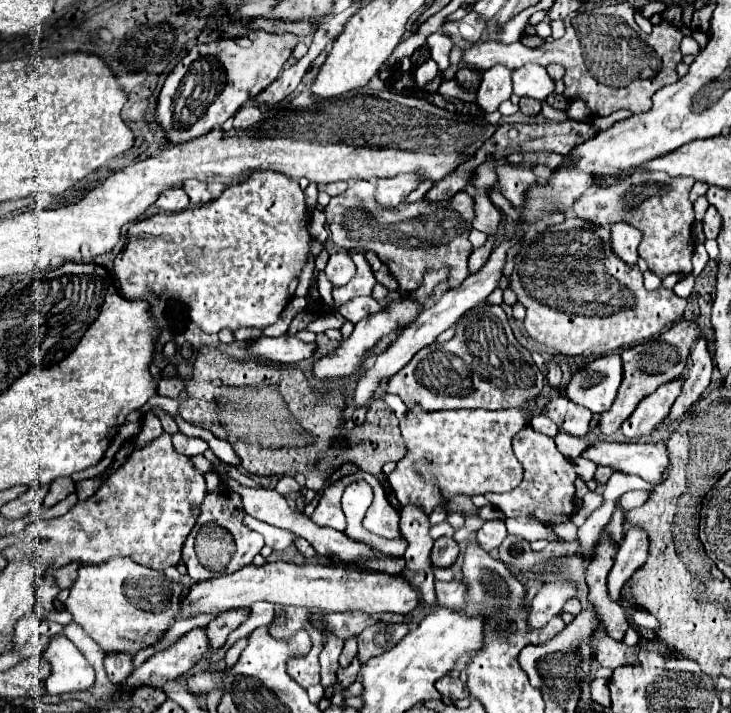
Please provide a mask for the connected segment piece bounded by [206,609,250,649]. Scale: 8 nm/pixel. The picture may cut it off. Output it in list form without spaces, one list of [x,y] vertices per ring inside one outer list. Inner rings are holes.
[[[236,609],[236,611],[220,613],[216,619],[212,619],[212,621],[206,625],[206,637],[208,637],[208,641],[210,641],[210,649],[224,647],[226,637],[228,637],[242,621],[246,621],[248,615],[250,615],[248,611]]]

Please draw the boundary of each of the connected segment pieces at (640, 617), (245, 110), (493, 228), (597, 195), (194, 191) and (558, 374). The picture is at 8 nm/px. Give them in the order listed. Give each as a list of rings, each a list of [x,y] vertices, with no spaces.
[[[636,609],[634,621],[636,621],[638,625],[642,625],[642,627],[648,627],[648,629],[658,629],[658,627],[660,627],[660,621],[658,621],[654,615],[650,615],[650,613],[642,611],[642,609]]]
[[[244,105],[242,109],[238,109],[238,113],[234,115],[234,129],[250,129],[254,123],[262,121],[262,113],[258,107],[254,105]]]
[[[478,193],[474,197],[474,201],[476,201],[476,205],[474,205],[476,219],[474,219],[472,227],[486,235],[496,235],[500,231],[500,223],[504,221],[502,213],[492,205],[492,201],[488,199],[486,193]]]
[[[632,173],[626,179],[614,181],[614,185],[602,185],[602,189],[584,193],[574,203],[574,215],[590,221],[596,227],[610,227],[618,221],[626,221],[642,231],[642,243],[638,245],[638,257],[648,263],[648,269],[658,277],[672,273],[692,273],[692,225],[694,209],[688,193],[694,185],[692,177],[666,177],[666,173]]]
[[[194,179],[186,181],[186,183],[184,183],[184,191],[188,193],[190,205],[192,205],[192,207],[206,205],[206,203],[210,203],[210,199],[212,199],[210,193],[208,193],[206,183],[202,183],[202,181],[194,181]]]
[[[548,361],[548,381],[550,381],[550,385],[554,387],[554,389],[558,389],[560,387],[560,379],[562,379],[562,371],[560,371],[560,367],[558,367],[558,363],[556,361]]]

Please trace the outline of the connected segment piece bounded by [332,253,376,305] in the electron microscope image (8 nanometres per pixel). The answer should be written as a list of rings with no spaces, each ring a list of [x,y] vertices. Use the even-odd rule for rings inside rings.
[[[356,253],[356,255],[352,255],[352,261],[358,267],[354,279],[348,285],[344,285],[344,287],[332,289],[336,305],[344,305],[346,301],[350,301],[350,299],[354,299],[358,295],[372,295],[372,289],[376,285],[376,279],[374,279],[374,273],[370,269],[368,259],[362,253]]]

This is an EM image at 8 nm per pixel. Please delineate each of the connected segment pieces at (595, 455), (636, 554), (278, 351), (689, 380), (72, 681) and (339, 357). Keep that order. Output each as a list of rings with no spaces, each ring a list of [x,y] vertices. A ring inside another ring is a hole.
[[[594,443],[582,457],[596,465],[610,465],[618,471],[638,475],[650,485],[662,483],[662,473],[668,467],[664,443]]]
[[[628,529],[624,541],[620,543],[618,555],[614,559],[612,571],[608,575],[608,593],[612,599],[620,601],[620,591],[624,583],[646,563],[648,557],[648,537],[642,529]]]
[[[296,335],[260,337],[250,345],[252,355],[260,355],[274,363],[298,363],[310,359],[316,351],[316,343],[304,343]]]
[[[700,337],[692,349],[692,365],[682,383],[682,391],[670,409],[668,415],[670,421],[678,421],[680,417],[684,417],[690,411],[690,407],[702,397],[702,393],[710,385],[712,369],[714,369],[714,361],[708,351],[708,343],[704,337]]]
[[[64,635],[54,637],[44,657],[52,665],[52,673],[46,681],[48,695],[92,689],[94,669],[70,639],[66,639]]]
[[[444,267],[444,269],[440,269],[440,271],[428,273],[428,275],[424,277],[424,281],[422,281],[422,287],[420,287],[418,291],[412,291],[412,293],[410,293],[412,299],[416,299],[416,301],[392,303],[392,305],[388,307],[388,311],[380,311],[380,313],[376,313],[376,315],[372,315],[372,317],[366,317],[366,319],[362,319],[360,323],[356,323],[354,333],[352,333],[346,341],[342,341],[342,345],[336,349],[336,353],[334,353],[332,357],[322,357],[322,359],[316,361],[316,365],[314,365],[314,377],[320,379],[320,381],[326,381],[326,379],[340,379],[340,377],[346,377],[346,375],[358,371],[360,361],[366,359],[366,351],[368,351],[368,349],[376,349],[374,345],[376,345],[384,335],[388,335],[390,331],[402,331],[406,325],[410,325],[410,323],[418,317],[418,313],[426,307],[426,301],[428,301],[432,289],[434,289],[440,281],[444,281],[444,279],[448,277],[448,271],[450,271],[450,269]]]

